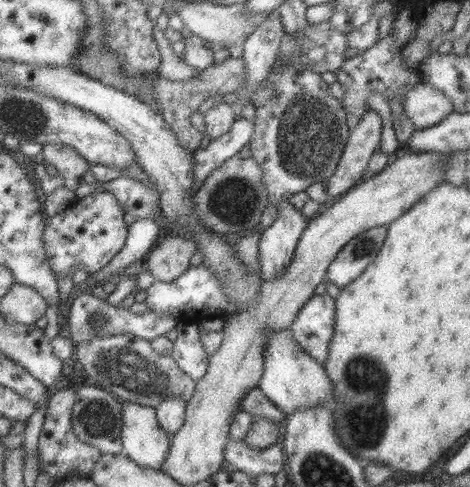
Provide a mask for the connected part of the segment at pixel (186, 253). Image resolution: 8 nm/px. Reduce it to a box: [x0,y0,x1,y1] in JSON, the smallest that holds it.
[144,232,196,283]

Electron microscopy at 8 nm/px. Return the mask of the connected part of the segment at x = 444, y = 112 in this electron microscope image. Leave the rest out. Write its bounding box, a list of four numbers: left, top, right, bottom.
[403,83,453,129]

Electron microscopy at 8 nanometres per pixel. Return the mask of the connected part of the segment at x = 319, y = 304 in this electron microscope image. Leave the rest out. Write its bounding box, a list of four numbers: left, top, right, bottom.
[289,293,334,364]

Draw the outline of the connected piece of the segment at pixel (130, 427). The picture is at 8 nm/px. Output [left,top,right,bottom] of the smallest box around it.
[120,401,170,471]

